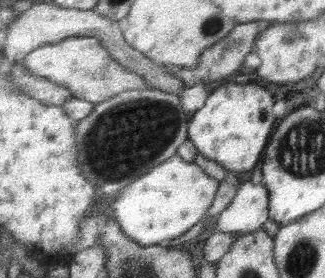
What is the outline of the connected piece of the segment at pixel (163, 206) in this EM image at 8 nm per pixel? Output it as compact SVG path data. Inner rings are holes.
M175 156L149 170L118 194L112 207L114 220L135 242L143 246L159 245L167 238L180 237L204 220L219 187L220 182L197 164Z

